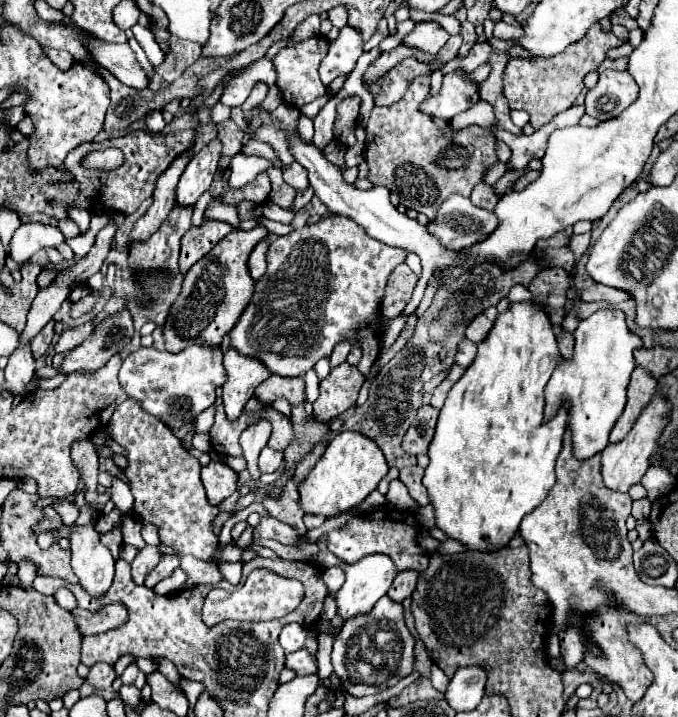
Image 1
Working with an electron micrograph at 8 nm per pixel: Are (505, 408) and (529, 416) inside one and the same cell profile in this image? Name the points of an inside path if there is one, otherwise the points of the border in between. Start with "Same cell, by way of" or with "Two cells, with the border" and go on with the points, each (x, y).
Same cell, by way of (519, 411)

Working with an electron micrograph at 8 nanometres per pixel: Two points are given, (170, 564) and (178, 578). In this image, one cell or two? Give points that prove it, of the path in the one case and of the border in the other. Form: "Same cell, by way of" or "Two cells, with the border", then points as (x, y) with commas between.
Two cells, with the border (152, 590), (160, 581), (170, 577), (170, 575), (172, 575), (172, 573), (174, 573), (174, 571), (176, 571), (176, 569), (180, 567)

